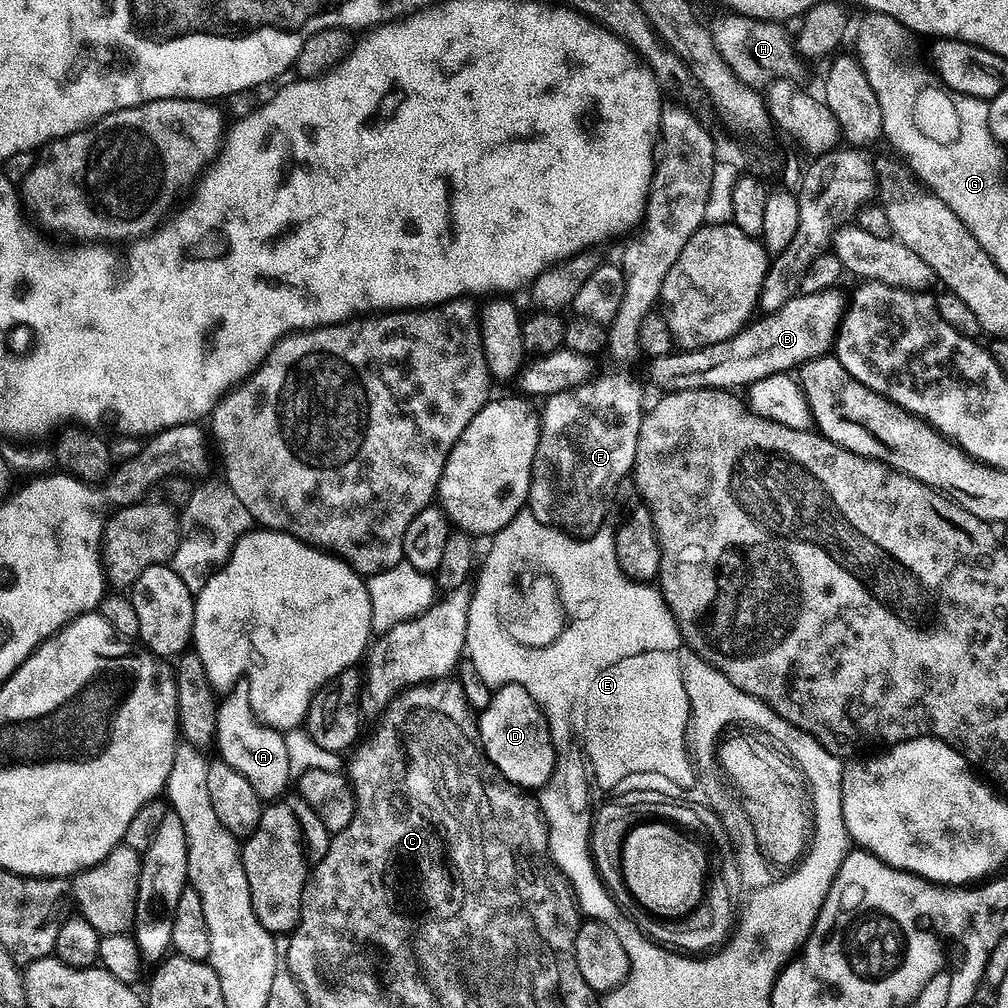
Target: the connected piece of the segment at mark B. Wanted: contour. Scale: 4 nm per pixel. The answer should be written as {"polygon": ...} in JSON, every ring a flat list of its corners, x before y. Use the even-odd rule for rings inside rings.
{"polygon":[[828,292,793,294,786,306,765,315,764,321,746,326,726,342,651,357,648,372,661,393,691,388,737,390,779,372,791,373,797,366,825,355,833,347,838,324,835,319,828,320,828,298]]}

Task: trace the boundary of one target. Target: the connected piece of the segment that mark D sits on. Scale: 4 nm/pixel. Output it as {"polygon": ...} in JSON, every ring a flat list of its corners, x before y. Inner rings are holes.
{"polygon":[[517,684,495,689,487,706,479,709,480,747,488,760,507,780,525,790,539,790,548,783,556,768,556,751,542,710]]}

